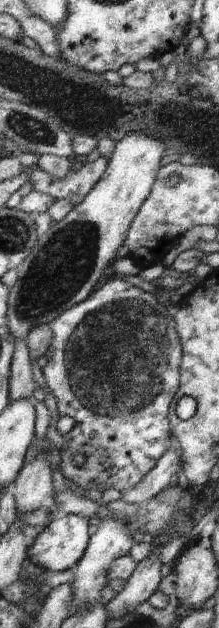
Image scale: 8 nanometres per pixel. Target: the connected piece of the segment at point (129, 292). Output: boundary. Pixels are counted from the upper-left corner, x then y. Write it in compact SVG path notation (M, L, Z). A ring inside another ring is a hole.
M110 276L92 292L92 295L87 300L63 312L61 316L58 316L49 325L53 329L54 337L47 354L48 358L51 357L51 370L45 370L45 376L47 376L47 382L51 386L50 392L53 392L57 396L59 417L70 416L74 420L73 428L62 436L65 447L61 453L61 472L71 488L77 490L97 488L100 492L113 488L113 490L121 493L124 489L139 483L156 466L160 456L165 452L163 444L169 438L169 432L167 430L170 427L170 424L167 424L165 418L168 417L169 408L176 399L177 389L180 385L179 367L180 358L182 357L181 343L177 336L176 328L174 327L174 320L170 316L166 306L159 303L151 293L138 289L136 286L125 281L125 279L120 280ZM75 454L83 454L85 456L85 464L79 468L76 468L75 464L73 464Z

